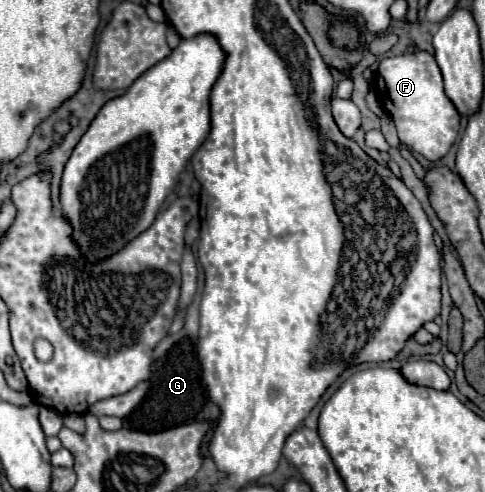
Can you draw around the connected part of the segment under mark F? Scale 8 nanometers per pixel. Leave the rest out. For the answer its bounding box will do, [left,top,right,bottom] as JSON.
[376,51,460,163]

